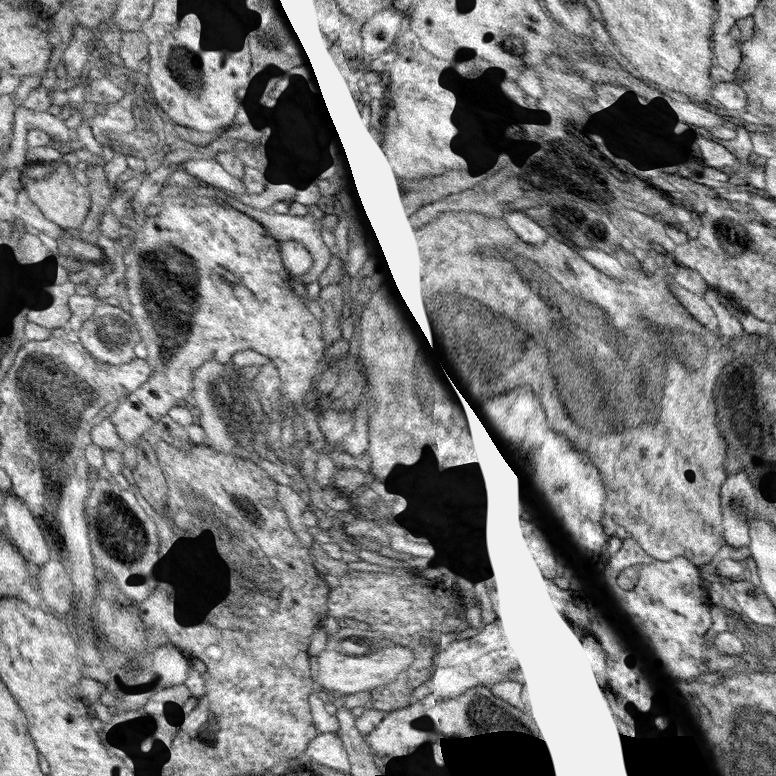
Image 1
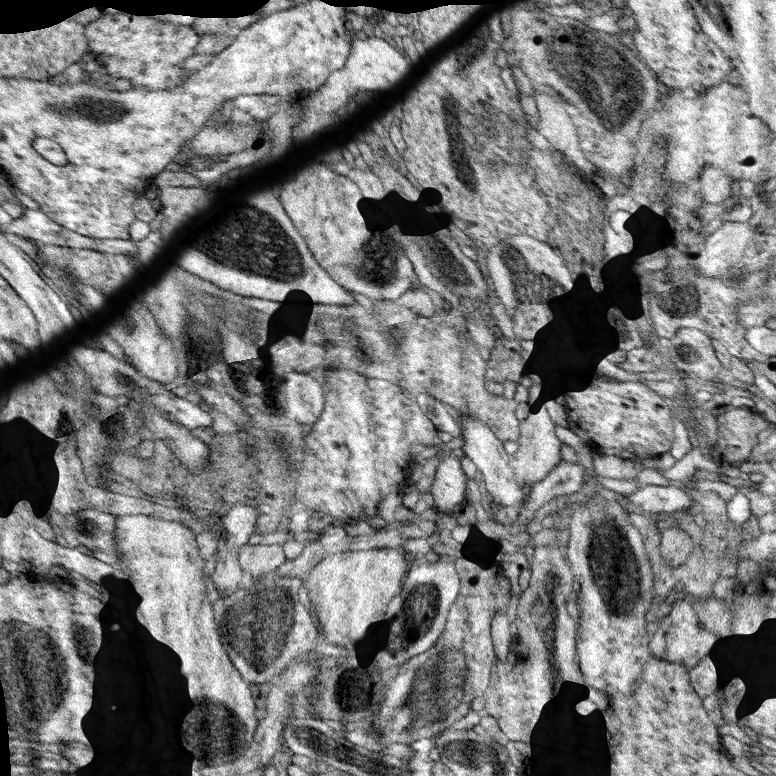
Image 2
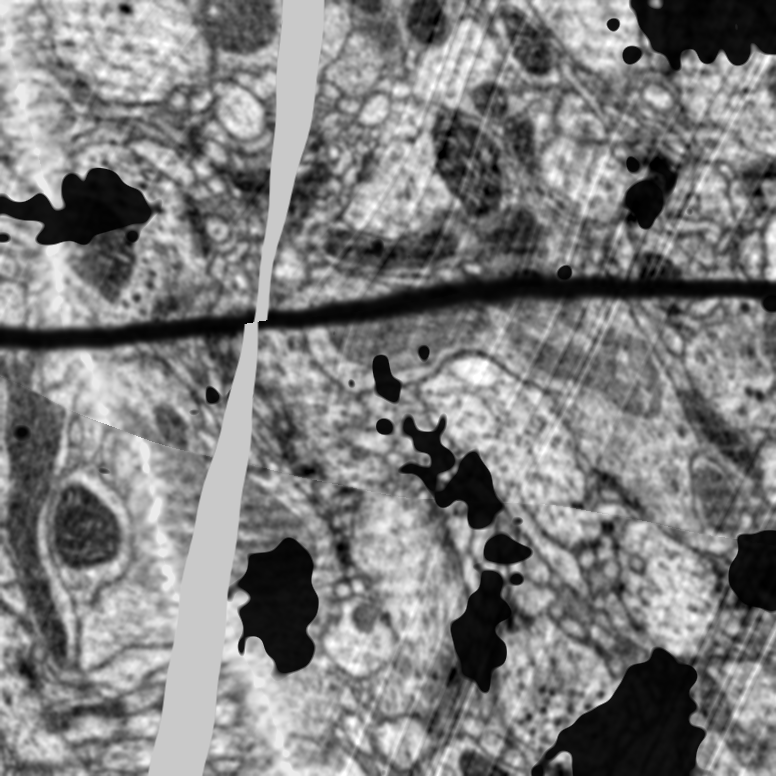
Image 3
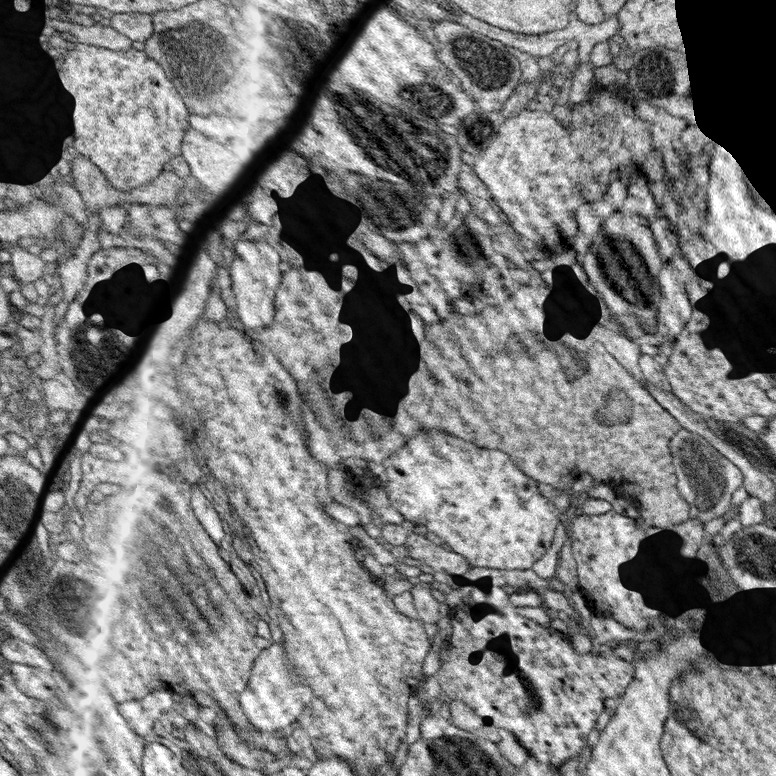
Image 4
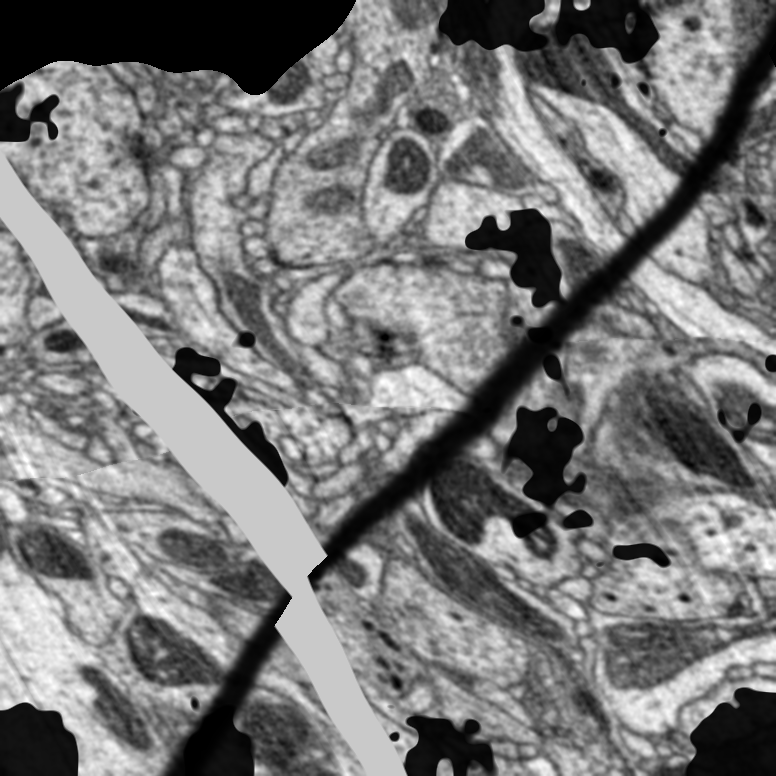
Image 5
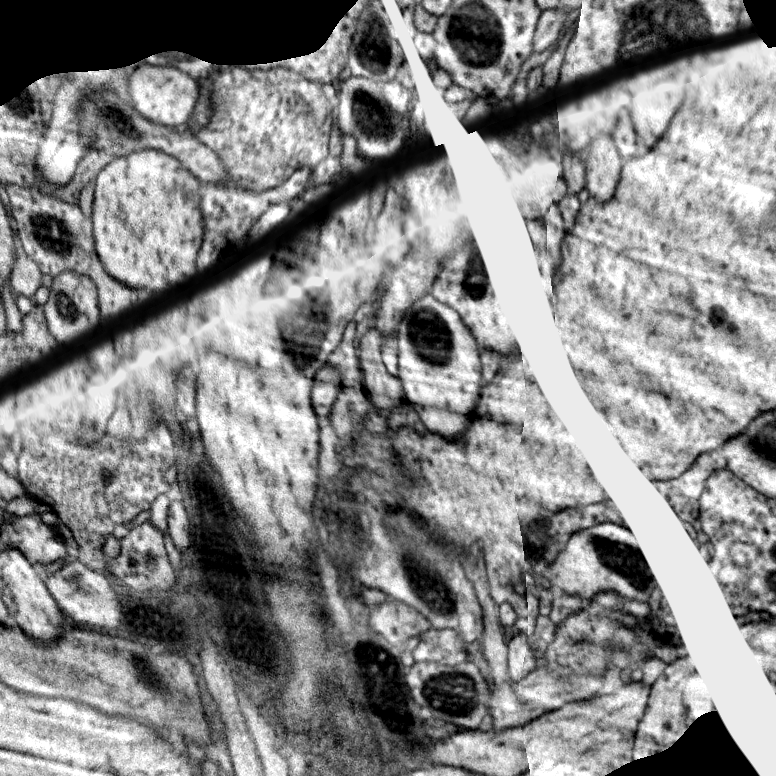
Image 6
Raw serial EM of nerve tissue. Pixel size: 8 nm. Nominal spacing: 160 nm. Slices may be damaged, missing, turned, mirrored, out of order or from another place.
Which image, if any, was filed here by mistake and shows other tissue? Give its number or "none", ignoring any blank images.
6

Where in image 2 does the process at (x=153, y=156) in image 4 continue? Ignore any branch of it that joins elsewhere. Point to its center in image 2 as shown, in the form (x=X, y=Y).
(x=610, y=644)

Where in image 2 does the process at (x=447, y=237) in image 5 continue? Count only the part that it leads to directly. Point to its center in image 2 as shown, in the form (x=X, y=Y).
(x=355, y=597)

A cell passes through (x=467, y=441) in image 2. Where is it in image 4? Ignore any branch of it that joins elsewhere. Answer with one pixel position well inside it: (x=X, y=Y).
(x=211, y=163)

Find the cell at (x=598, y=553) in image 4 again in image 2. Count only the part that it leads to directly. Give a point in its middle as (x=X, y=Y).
(x=116, y=136)

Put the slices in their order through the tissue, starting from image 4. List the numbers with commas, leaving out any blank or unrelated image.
4, 3, 1, 2, 5

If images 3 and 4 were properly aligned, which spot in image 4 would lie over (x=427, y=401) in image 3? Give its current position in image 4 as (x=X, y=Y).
(x=389, y=482)

